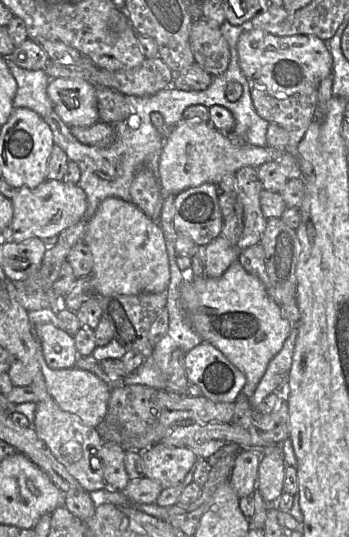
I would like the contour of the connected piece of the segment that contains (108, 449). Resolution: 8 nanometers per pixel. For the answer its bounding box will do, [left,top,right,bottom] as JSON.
[91,442,130,490]

